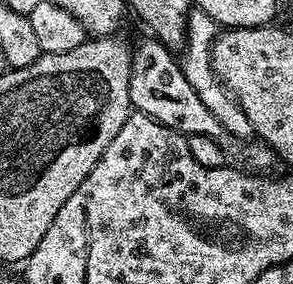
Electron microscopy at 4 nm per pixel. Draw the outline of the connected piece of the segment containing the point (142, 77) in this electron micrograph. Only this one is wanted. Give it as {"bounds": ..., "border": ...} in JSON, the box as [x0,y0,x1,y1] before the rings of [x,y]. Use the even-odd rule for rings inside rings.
{"bounds":[130,36,276,171],"border":[[[146,36],[146,39],[139,46],[135,45],[132,50],[130,105],[137,113],[152,116],[160,124],[164,124],[176,132],[187,136],[203,134],[216,140],[216,144],[220,144],[220,148],[226,153],[227,159],[241,164],[247,171],[273,171],[270,169],[273,168],[274,162],[276,163],[274,151],[265,144],[249,146],[251,144],[249,141],[236,139],[227,132],[224,125],[220,124],[220,121],[216,120],[208,108],[200,102],[200,97],[196,96],[196,88],[192,88],[192,84],[188,84],[182,71],[182,63],[176,57],[175,51],[153,36]]]}

